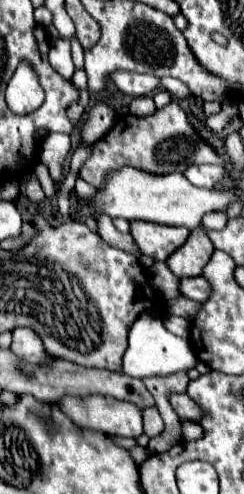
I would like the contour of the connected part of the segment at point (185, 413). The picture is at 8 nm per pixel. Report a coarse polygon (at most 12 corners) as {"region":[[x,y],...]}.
{"region":[[170,395],[180,421],[204,419],[202,407],[188,395]]}

